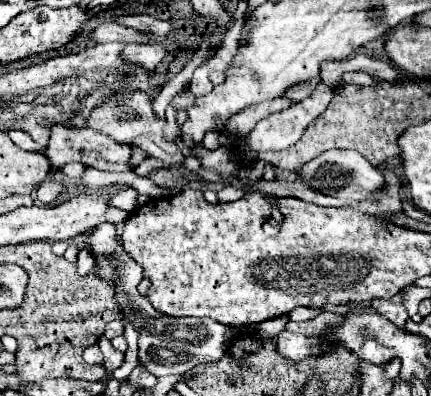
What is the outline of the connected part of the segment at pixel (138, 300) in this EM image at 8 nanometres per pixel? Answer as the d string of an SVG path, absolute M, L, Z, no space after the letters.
M100 223L98 227L86 233L84 241L92 251L92 257L96 259L94 267L100 279L114 285L114 295L118 299L116 303L120 303L122 319L132 323L138 331L138 365L148 369L154 377L182 375L198 363L220 359L224 351L228 351L232 341L232 329L228 325L216 323L214 319L172 319L160 315L148 303L148 299L138 293L136 285L144 279L142 265L134 263L132 255L128 255L122 241L116 237L114 223Z

